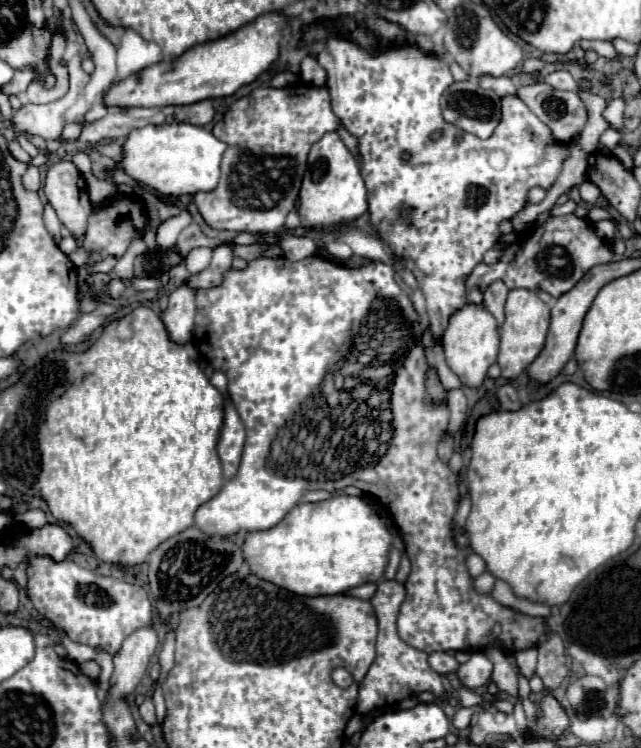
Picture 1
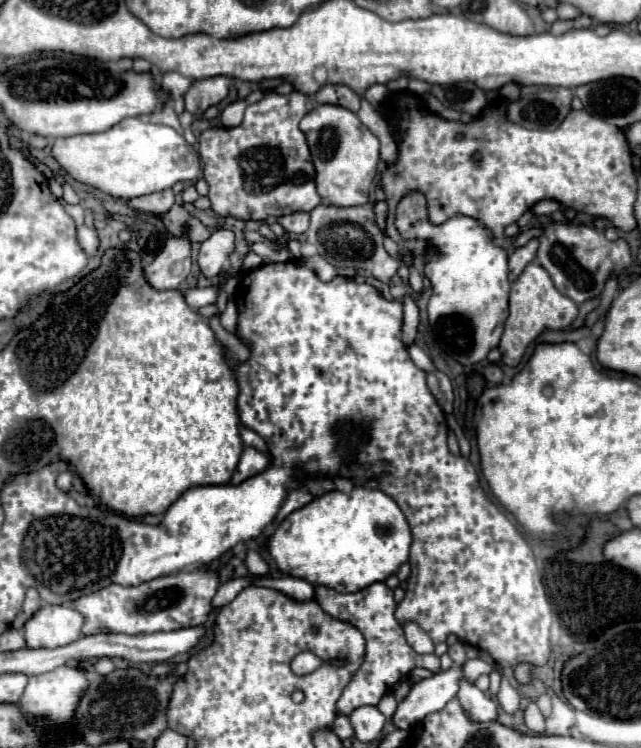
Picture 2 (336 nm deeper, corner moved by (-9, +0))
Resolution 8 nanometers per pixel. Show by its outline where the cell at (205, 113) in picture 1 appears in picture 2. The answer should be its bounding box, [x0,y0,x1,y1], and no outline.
[185,76,229,120]

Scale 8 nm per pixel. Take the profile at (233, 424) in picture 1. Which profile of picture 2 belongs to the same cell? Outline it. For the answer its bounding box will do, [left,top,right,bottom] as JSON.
[231,448,269,484]

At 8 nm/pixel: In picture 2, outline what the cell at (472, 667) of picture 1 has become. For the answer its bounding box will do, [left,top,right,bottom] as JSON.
[391,666,463,732]

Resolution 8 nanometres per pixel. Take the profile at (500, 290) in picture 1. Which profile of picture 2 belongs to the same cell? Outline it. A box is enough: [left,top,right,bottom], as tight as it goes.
[509,240,539,282]

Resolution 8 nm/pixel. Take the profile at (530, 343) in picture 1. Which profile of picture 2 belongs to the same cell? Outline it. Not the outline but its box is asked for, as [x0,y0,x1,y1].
[499,264,577,366]

